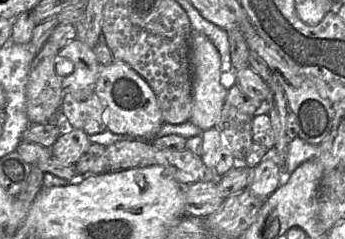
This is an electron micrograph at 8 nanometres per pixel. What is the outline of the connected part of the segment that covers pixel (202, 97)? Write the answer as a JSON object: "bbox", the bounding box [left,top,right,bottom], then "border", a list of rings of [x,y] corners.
{"bbox":[190,32,227,131],"border":[[[192,32],[190,61],[194,105],[190,121],[202,131],[215,127],[225,104],[227,89],[221,83],[221,58],[216,46],[202,33]]]}

